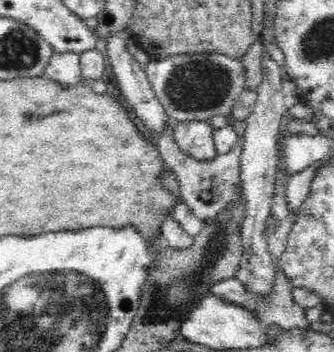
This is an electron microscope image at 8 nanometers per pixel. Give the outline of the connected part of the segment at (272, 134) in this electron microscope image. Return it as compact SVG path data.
M269 52L263 58L265 63L265 80L261 86L257 87L259 91L259 100L257 100L253 112L245 119L247 124L243 138L242 154L240 156L241 173L240 179L244 186L243 195L248 203L248 216L242 223L243 230L243 258L239 264L236 278L243 282L250 292L263 293L266 295L274 288L276 276L276 261L271 250L269 250L268 221L273 216L271 213L275 196L276 187L276 169L278 168L277 157L277 138L279 138L279 128L281 128L281 118L286 111L283 103L283 93L281 93L283 76L285 71L271 58Z

